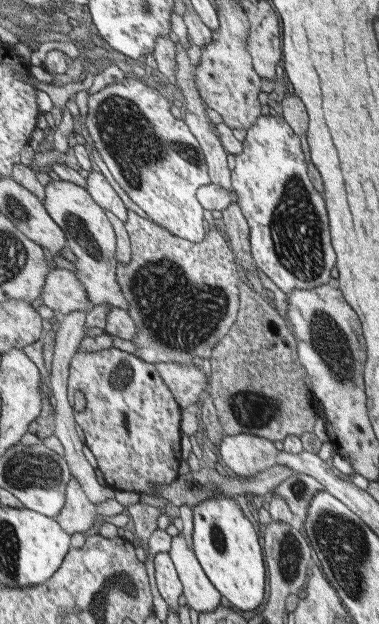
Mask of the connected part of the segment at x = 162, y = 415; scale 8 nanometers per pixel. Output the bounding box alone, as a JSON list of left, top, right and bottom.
[69,347,183,495]

